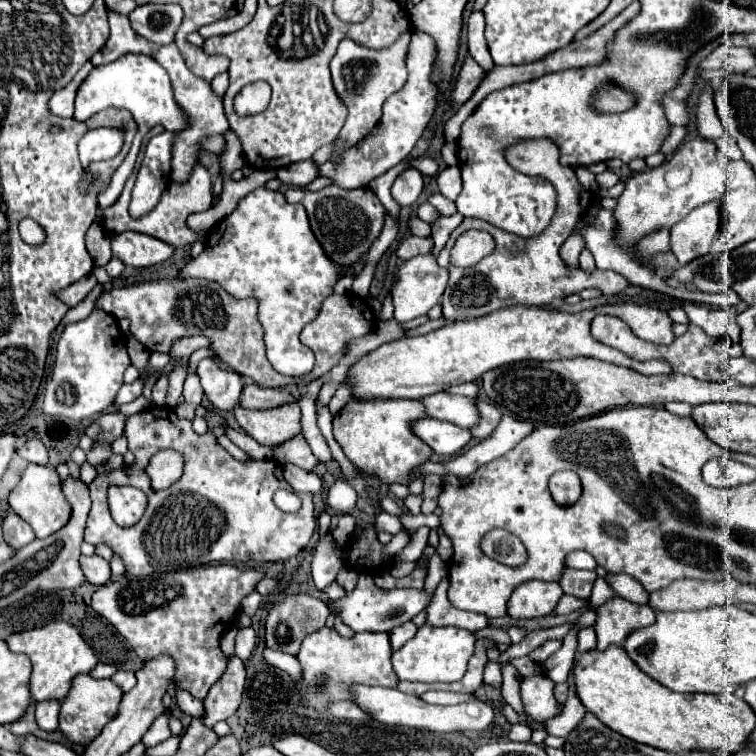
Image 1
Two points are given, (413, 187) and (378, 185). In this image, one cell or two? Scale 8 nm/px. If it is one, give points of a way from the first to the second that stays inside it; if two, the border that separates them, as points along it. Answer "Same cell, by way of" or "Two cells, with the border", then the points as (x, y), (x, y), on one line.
Two cells, with the border (403, 210), (393, 199), (391, 187), (393, 187), (395, 179), (405, 169), (409, 169), (412, 166)

